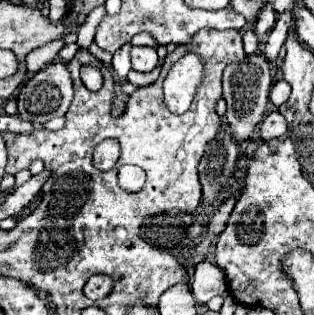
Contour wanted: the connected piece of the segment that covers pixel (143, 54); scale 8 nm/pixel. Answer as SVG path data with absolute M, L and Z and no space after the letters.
M132 47L132 69L134 71L152 71L158 65L158 53L154 47Z

